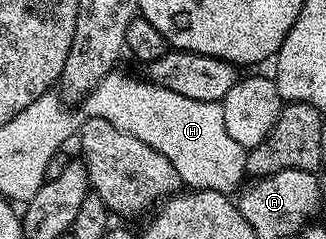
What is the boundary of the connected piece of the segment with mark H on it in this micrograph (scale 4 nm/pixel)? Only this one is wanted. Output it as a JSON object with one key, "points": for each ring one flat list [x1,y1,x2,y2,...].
{"points":[[119,73,108,74,90,95,89,102,95,105,94,117,109,120,113,128,129,132,129,136,137,136,137,140,149,144,149,148,157,148,157,152,161,152,161,156,165,156,169,164,177,168,180,183,184,187,191,186,187,188,192,191,212,190,230,195,244,181,242,178,245,178,247,169,247,151,225,130,225,116,220,103,189,100,189,96,177,96,177,92,157,86,150,80,138,82,135,78,126,78]]}

